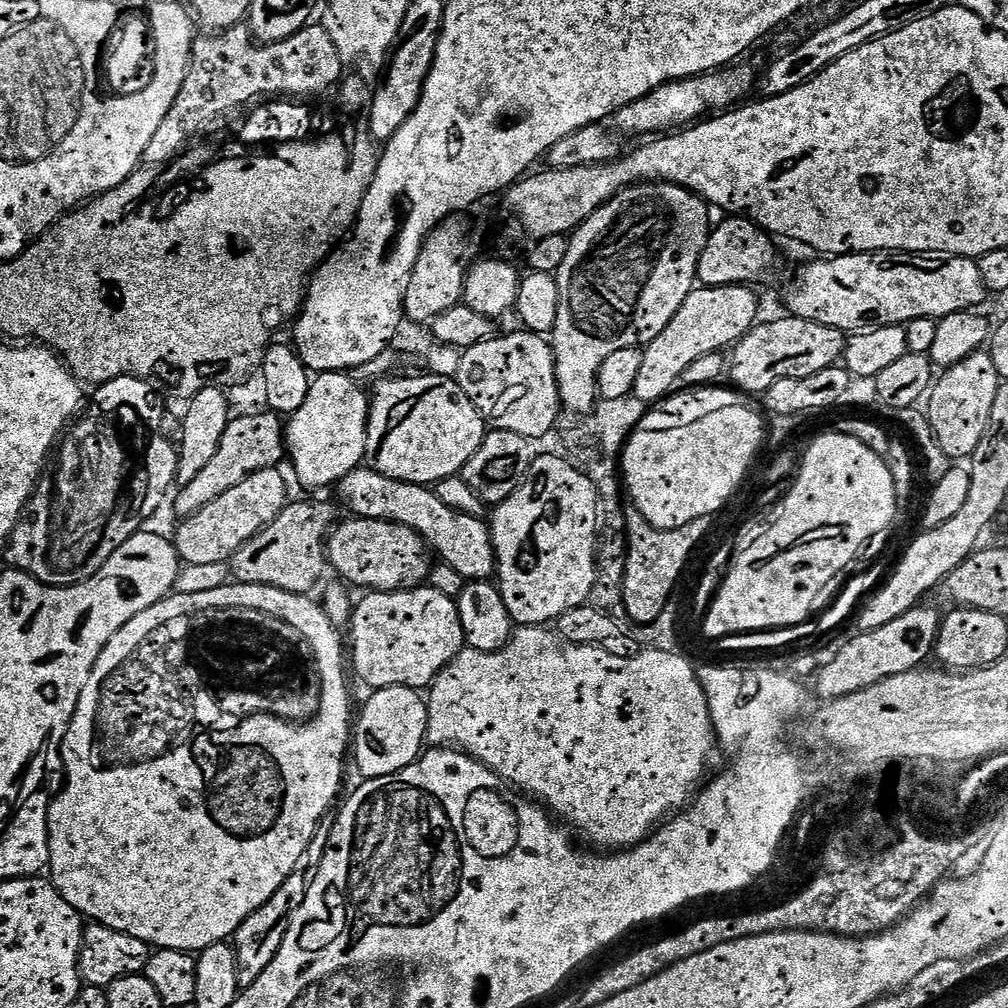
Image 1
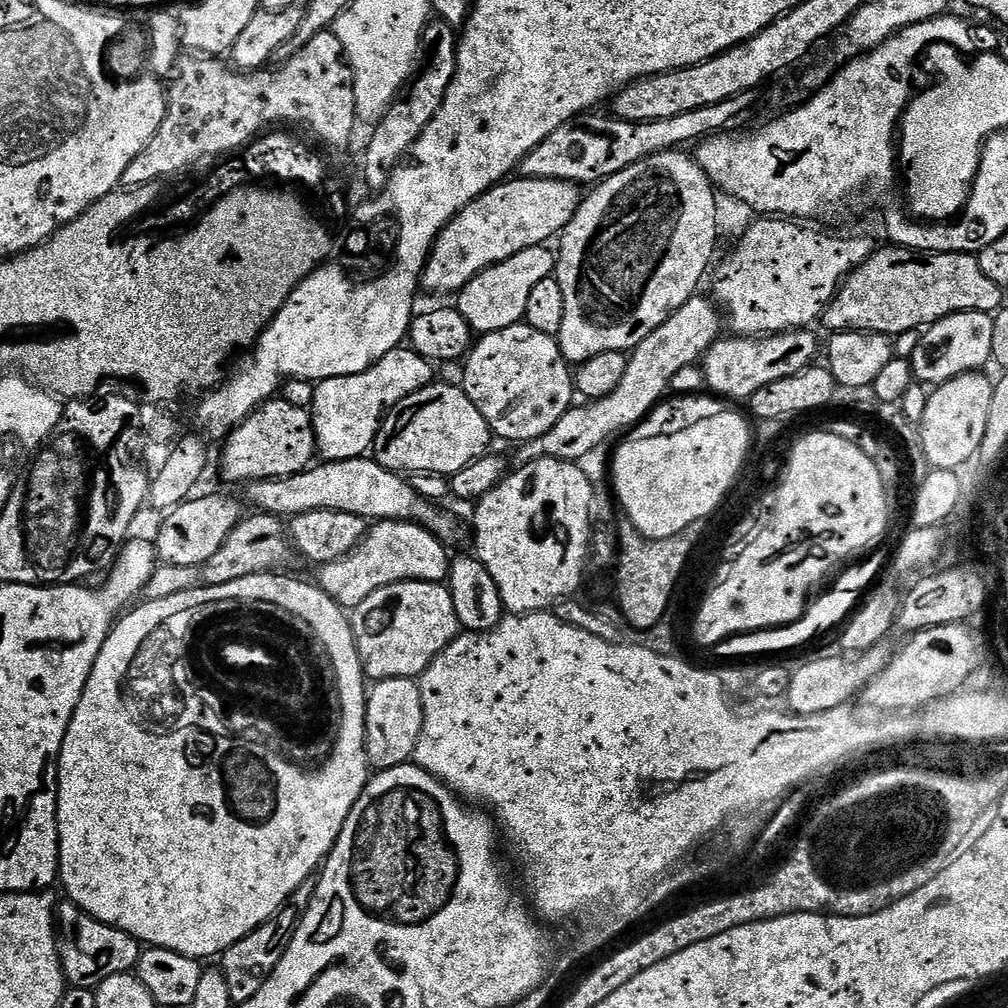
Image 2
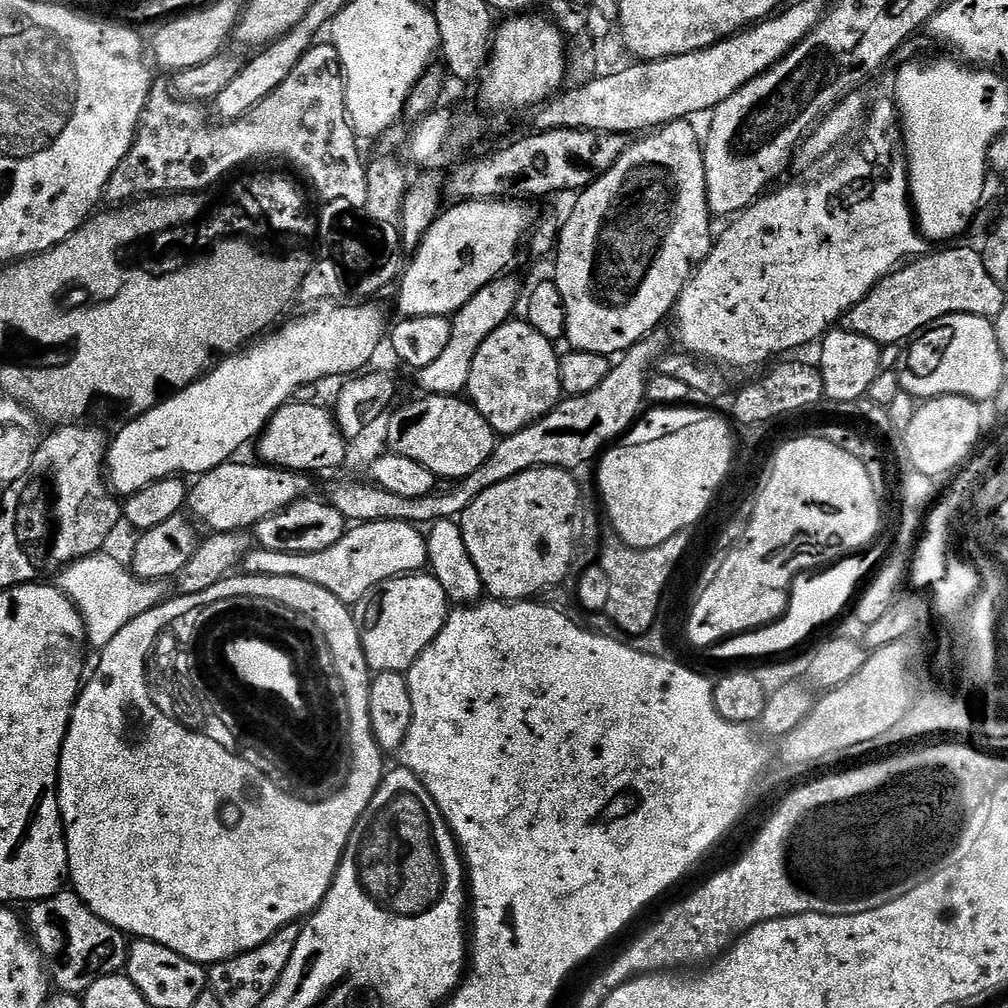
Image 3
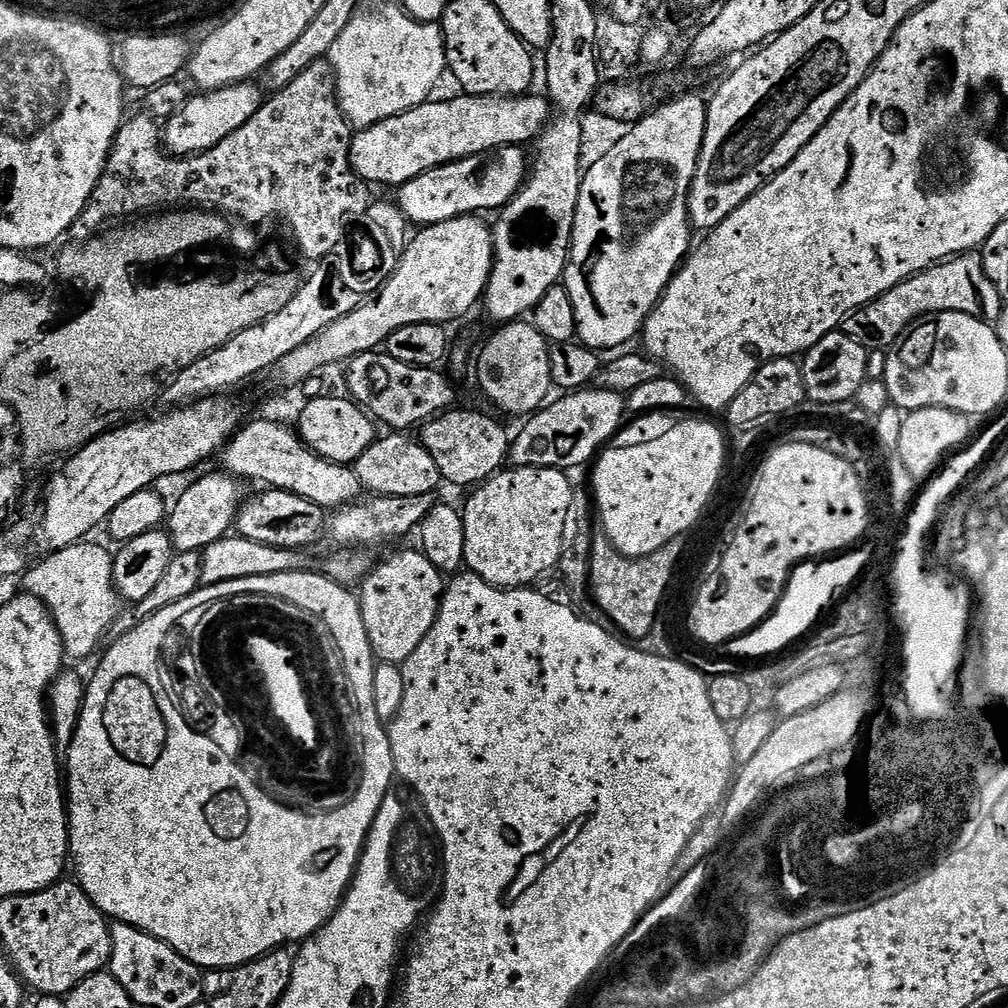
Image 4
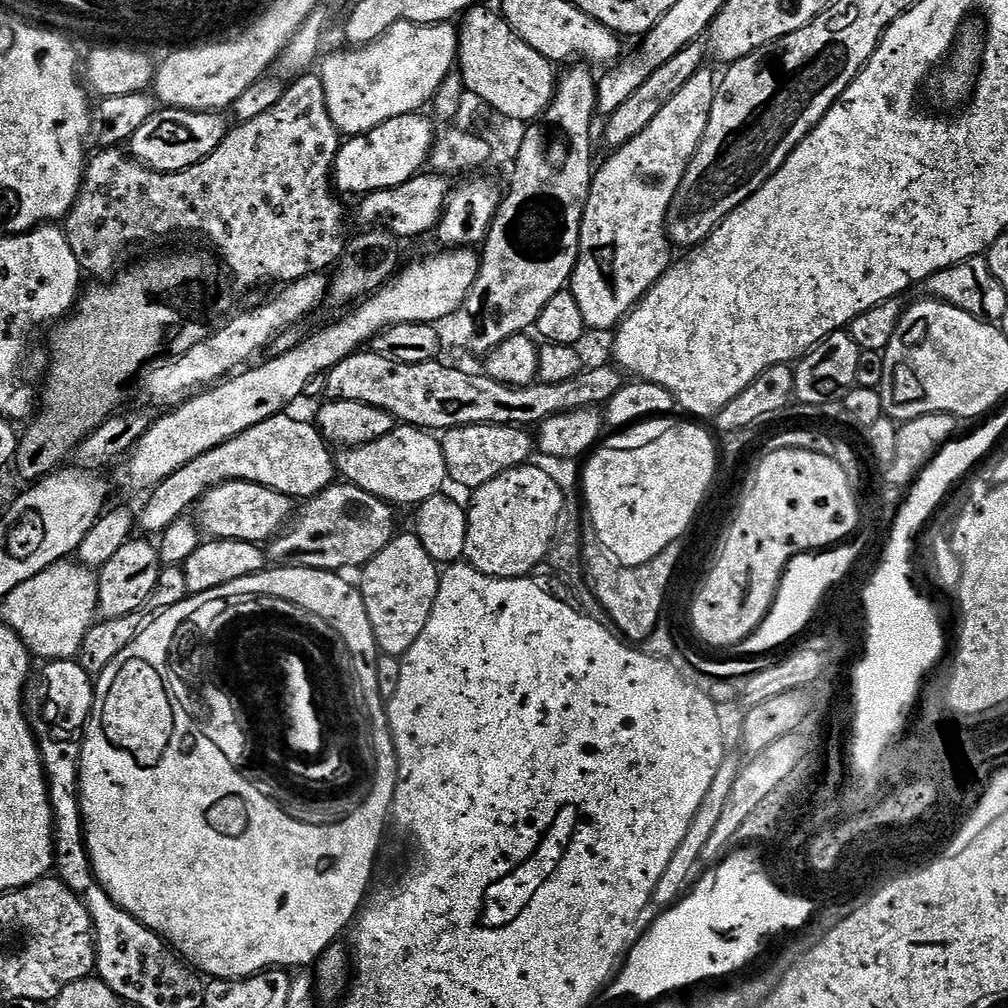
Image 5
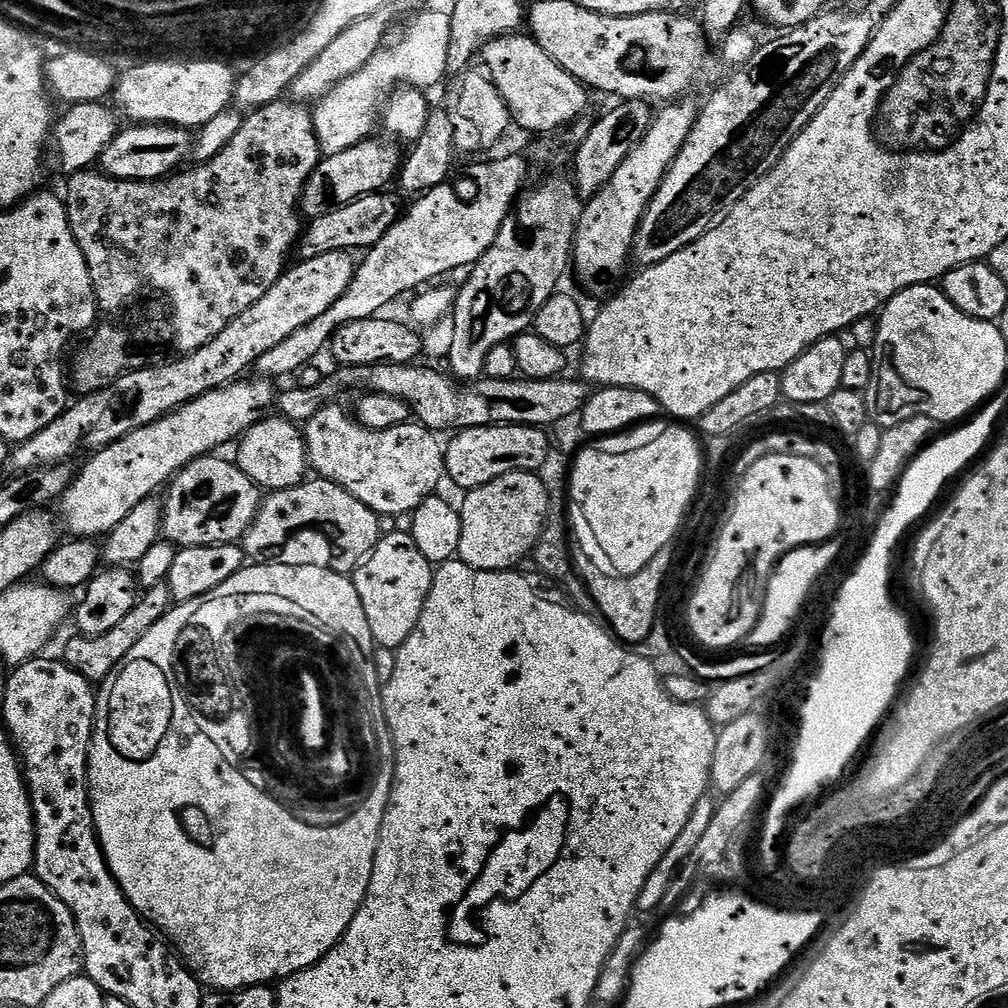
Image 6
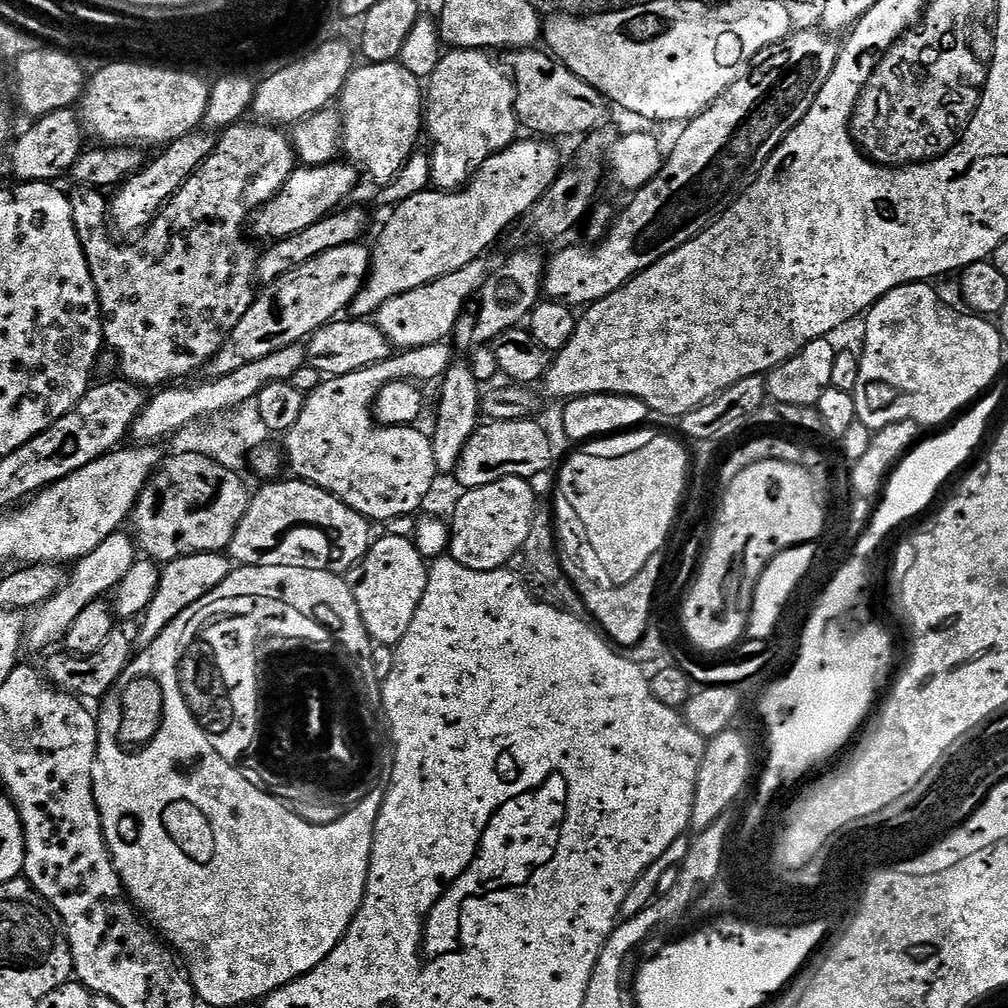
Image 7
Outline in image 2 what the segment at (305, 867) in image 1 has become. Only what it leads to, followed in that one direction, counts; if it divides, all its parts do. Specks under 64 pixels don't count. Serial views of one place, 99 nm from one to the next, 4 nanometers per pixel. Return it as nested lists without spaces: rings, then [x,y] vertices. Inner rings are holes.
[[[315,879],[302,882],[302,886],[298,886],[298,890],[294,890],[294,894],[287,904],[271,920],[267,920],[265,924],[258,926],[250,934],[246,934],[246,938],[234,942],[234,946],[227,948],[219,957],[218,968],[226,978],[226,986],[230,989],[233,1005],[243,1006],[246,1002],[250,1002],[250,998],[254,998],[254,994],[258,994],[258,990],[262,990],[262,986],[266,986],[266,978],[270,978],[270,974],[274,974],[278,962],[282,962],[292,941],[292,934],[296,931],[296,926],[304,911],[310,906],[315,893]]]

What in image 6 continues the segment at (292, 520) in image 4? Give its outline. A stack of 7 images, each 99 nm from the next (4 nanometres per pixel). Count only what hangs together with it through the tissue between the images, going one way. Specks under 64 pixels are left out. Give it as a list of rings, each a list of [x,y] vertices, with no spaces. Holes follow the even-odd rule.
[[[219,455],[199,456],[176,473],[167,489],[168,500],[163,501],[164,522],[162,536],[177,549],[190,547],[212,547],[215,544],[236,544],[243,541],[248,527],[256,521],[262,503],[262,489],[231,459],[219,460]]]

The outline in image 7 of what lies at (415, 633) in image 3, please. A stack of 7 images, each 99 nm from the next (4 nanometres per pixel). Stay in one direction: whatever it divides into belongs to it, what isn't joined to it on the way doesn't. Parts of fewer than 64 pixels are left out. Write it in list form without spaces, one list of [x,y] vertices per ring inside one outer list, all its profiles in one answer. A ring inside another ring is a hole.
[[[384,536],[381,540],[379,537],[373,543],[372,549],[362,561],[362,567],[359,569],[359,572],[361,571],[360,581],[355,581],[354,591],[369,637],[377,645],[389,644],[389,646],[395,646],[410,630],[410,624],[414,622],[416,611],[422,602],[422,596],[426,594],[429,569],[425,556],[419,552],[415,543],[409,537],[407,540],[404,536]]]

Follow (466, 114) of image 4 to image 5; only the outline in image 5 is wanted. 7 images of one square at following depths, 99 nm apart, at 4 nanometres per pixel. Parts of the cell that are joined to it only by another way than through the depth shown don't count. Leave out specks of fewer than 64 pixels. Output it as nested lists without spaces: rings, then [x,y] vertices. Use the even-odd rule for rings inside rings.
[[[413,114],[390,118],[390,122],[374,126],[374,130],[345,139],[341,143],[340,153],[336,156],[335,191],[340,194],[367,194],[383,188],[402,186],[402,182],[421,175],[422,169],[429,163],[433,133],[433,121],[427,115],[424,117],[424,114]]]

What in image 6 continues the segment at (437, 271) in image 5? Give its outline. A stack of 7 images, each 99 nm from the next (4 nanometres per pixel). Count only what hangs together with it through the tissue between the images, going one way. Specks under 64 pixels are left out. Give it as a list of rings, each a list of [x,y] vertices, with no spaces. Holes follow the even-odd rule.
[[[241,378],[225,388],[215,388],[212,392],[202,394],[198,399],[189,404],[183,404],[175,412],[156,420],[150,426],[134,430],[126,438],[114,442],[110,446],[101,448],[99,452],[91,457],[92,460],[84,469],[80,468],[75,479],[68,489],[65,490],[59,501],[60,508],[64,511],[62,524],[72,531],[71,535],[76,538],[104,538],[108,533],[114,531],[118,522],[138,506],[147,496],[156,496],[159,488],[163,489],[192,460],[199,456],[207,456],[215,453],[216,448],[223,444],[239,441],[244,433],[249,432],[254,425],[269,415],[268,412],[278,400],[278,391],[271,379],[268,378]]]

